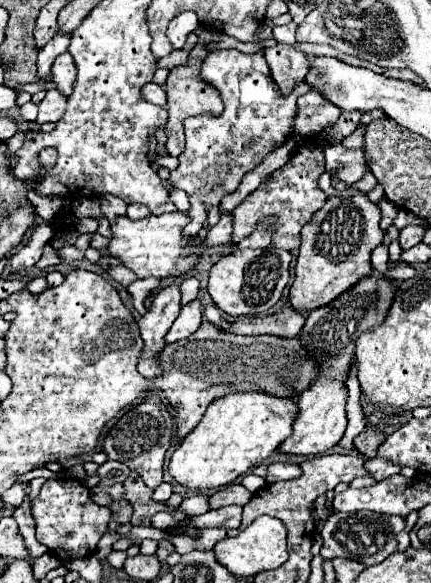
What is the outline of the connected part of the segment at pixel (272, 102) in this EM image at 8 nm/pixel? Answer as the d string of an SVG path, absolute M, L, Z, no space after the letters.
M238 49L214 51L204 59L202 79L214 85L226 105L220 117L200 115L186 119L186 151L178 157L180 165L170 171L170 181L184 189L190 197L190 223L186 235L196 235L206 221L206 205L218 205L224 195L238 189L242 177L252 171L276 145L286 141L292 133L296 99L310 87L302 81L296 91L284 99L270 83L268 65L262 53L246 55Z

